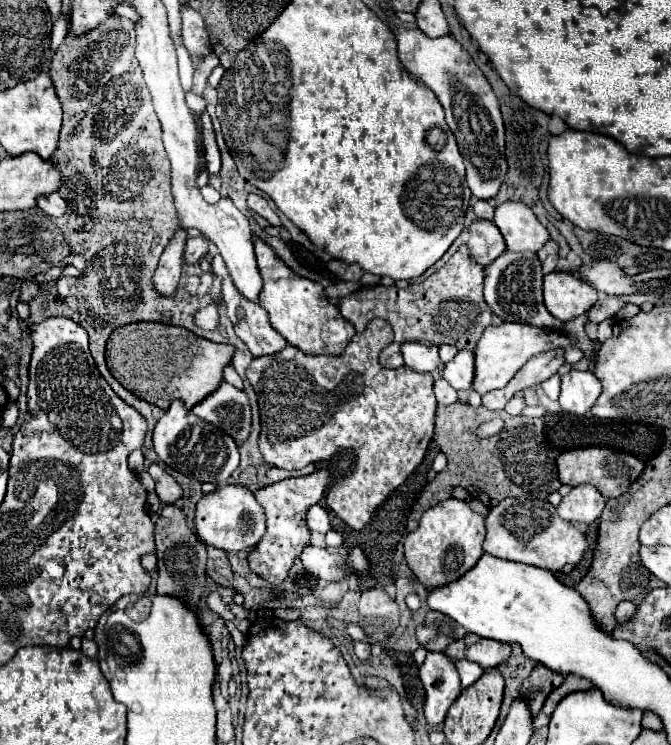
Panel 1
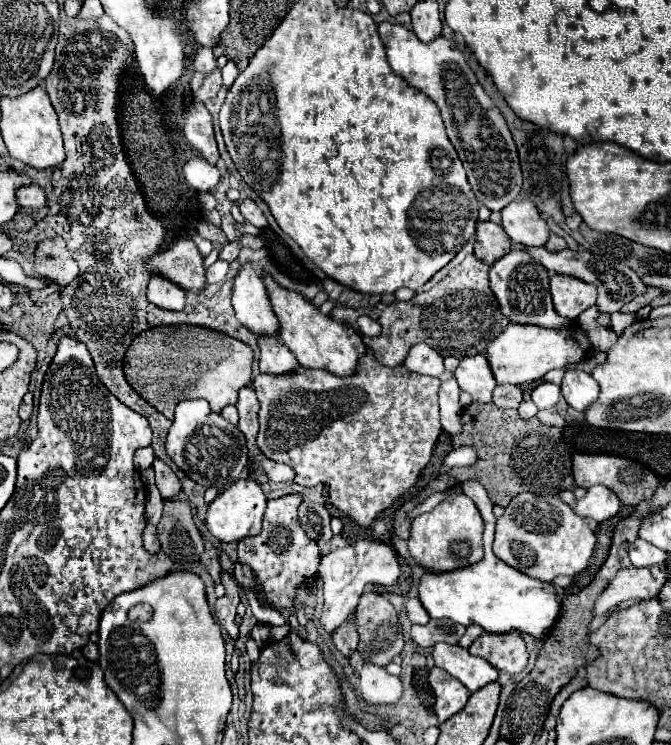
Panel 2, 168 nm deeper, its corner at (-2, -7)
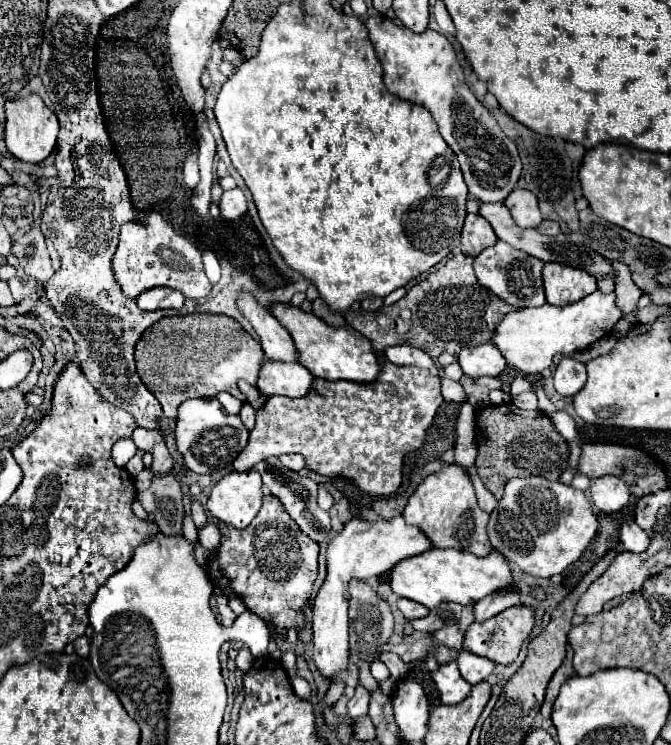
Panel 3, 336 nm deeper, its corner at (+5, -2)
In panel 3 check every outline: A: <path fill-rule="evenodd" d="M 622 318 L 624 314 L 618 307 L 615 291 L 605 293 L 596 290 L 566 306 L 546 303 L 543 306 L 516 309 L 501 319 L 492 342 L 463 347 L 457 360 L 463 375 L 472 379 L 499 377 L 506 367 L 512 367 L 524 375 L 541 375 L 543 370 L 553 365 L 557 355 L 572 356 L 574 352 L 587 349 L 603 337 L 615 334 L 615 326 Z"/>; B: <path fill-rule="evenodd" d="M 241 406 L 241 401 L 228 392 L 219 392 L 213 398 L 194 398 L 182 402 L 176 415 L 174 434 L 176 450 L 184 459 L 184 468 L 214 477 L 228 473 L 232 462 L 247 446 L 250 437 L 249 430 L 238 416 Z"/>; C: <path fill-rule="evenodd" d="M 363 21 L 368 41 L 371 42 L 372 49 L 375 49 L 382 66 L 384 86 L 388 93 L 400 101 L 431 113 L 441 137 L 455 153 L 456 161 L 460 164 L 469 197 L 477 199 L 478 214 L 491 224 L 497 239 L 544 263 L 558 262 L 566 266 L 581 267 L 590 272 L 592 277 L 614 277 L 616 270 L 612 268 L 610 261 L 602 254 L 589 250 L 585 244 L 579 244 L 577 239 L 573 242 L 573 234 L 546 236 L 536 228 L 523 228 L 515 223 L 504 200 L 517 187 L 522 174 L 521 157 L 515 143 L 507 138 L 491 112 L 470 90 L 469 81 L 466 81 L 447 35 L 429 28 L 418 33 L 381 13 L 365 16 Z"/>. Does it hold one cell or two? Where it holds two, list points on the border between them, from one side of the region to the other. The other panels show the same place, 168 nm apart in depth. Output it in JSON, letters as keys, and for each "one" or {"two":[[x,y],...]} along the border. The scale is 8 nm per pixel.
{"A":{"two":[[492,340],[506,359],[508,366]]},"B":{"two":[[217,397],[216,399],[226,411],[237,415]]},"C":{"two":[[477,199],[490,201],[503,201]]}}

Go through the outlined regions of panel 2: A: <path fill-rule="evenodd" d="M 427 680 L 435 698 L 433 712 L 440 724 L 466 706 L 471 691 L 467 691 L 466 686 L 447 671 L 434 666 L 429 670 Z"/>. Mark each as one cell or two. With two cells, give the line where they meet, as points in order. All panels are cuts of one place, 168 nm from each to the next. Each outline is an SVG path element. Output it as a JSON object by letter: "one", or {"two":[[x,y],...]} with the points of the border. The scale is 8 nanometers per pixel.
{"A":"one"}

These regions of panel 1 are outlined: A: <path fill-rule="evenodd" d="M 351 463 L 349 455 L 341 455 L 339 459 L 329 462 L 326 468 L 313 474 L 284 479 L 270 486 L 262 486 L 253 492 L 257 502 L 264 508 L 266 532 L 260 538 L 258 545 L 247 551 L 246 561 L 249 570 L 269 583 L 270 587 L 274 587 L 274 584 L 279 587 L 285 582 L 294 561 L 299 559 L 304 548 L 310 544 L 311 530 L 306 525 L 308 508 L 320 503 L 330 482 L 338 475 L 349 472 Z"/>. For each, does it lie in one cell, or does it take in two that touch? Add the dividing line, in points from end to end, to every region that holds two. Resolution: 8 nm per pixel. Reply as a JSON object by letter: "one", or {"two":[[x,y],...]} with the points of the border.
{"A":"one"}

